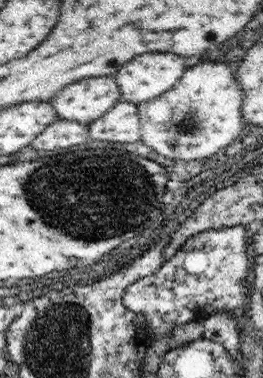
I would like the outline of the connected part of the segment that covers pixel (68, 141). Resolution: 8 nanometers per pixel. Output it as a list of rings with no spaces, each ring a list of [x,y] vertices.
[[[57,120],[51,126],[47,126],[33,140],[33,148],[37,148],[37,150],[61,150],[61,148],[83,144],[85,140],[91,140],[89,136],[89,127],[86,123]]]

